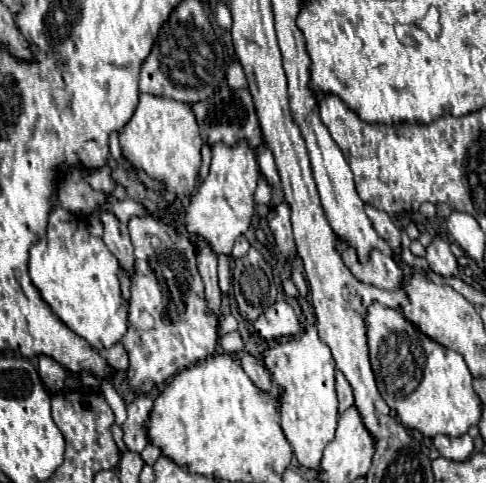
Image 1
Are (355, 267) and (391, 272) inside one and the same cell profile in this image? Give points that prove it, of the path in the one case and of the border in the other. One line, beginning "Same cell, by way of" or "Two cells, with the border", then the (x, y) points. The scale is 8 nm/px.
Same cell, by way of (388, 280)

